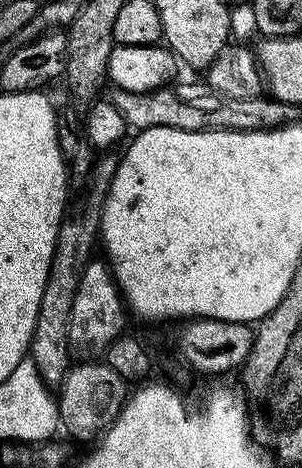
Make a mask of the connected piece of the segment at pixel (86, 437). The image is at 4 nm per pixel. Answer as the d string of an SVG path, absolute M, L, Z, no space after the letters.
M83 359L72 364L67 377L57 391L59 424L62 432L79 441L91 443L117 419L129 396L128 382L113 367L99 359Z

